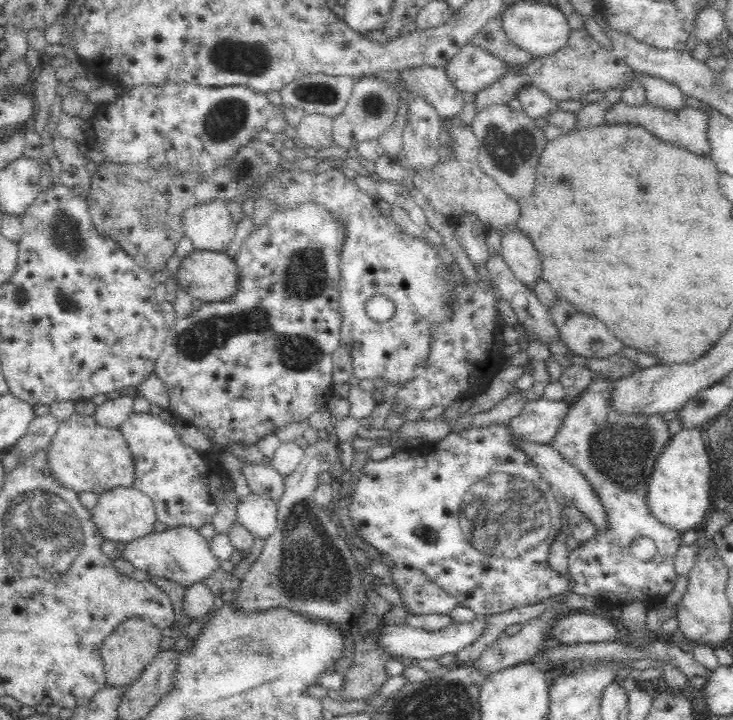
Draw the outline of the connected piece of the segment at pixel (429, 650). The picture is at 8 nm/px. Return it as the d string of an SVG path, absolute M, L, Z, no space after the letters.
M476 615L472 622L452 623L450 626L441 628L440 630L427 631L418 628L412 628L408 625L396 627L386 627L381 634L381 646L400 656L413 660L437 660L446 656L446 654L455 655L456 652L471 645L479 636L486 632L486 628L491 623L488 615Z

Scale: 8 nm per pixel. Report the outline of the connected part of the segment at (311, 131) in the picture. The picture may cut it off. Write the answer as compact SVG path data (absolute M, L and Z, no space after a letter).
M306 113L296 128L297 135L308 151L333 145L333 118L318 113Z

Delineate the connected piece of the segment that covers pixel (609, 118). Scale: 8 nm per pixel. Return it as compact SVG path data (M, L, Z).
M620 100L611 104L611 107L604 111L603 124L616 125L620 123L638 123L651 134L661 140L670 142L673 146L680 146L694 154L709 156L707 116L700 109L684 106L676 110L666 110L646 102L638 106L632 106Z

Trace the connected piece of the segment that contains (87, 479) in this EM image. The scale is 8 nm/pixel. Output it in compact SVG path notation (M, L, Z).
M74 412L67 419L59 421L56 434L45 448L47 472L53 476L60 486L78 492L92 492L100 494L112 488L129 488L134 482L133 458L119 429L100 426L92 415L80 415Z

